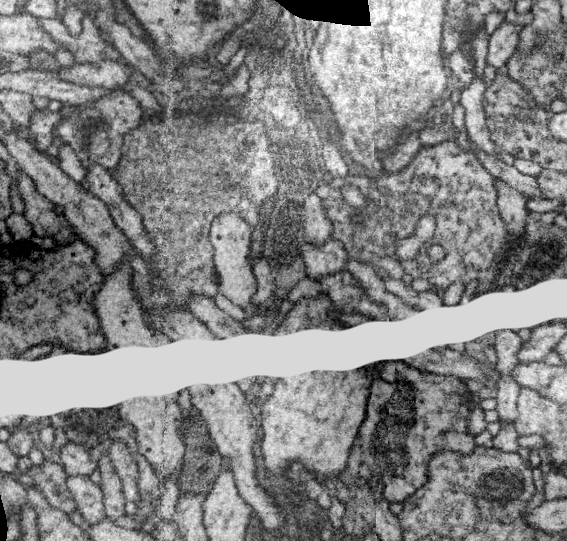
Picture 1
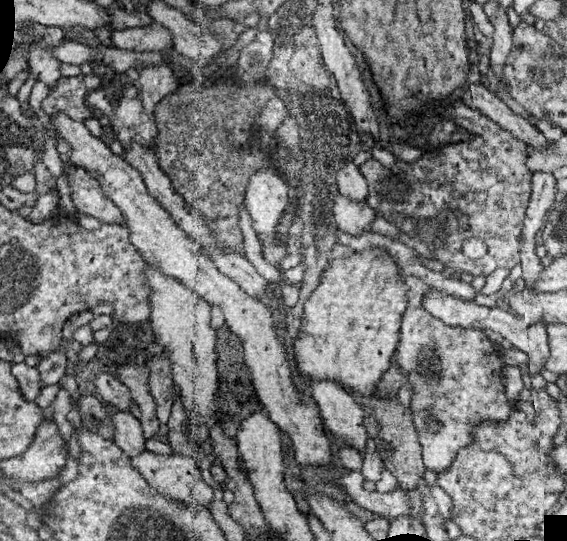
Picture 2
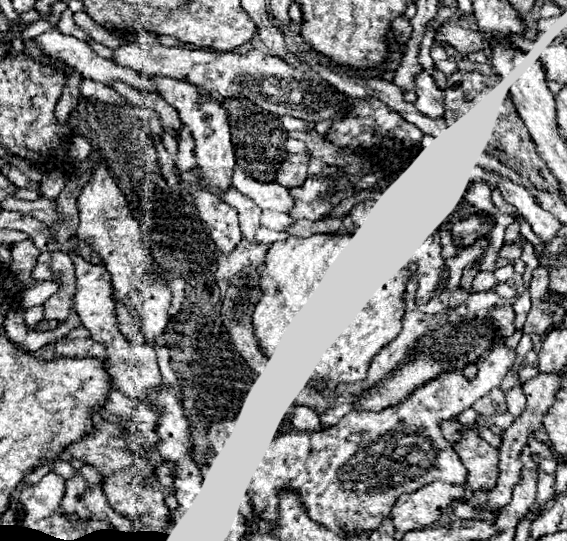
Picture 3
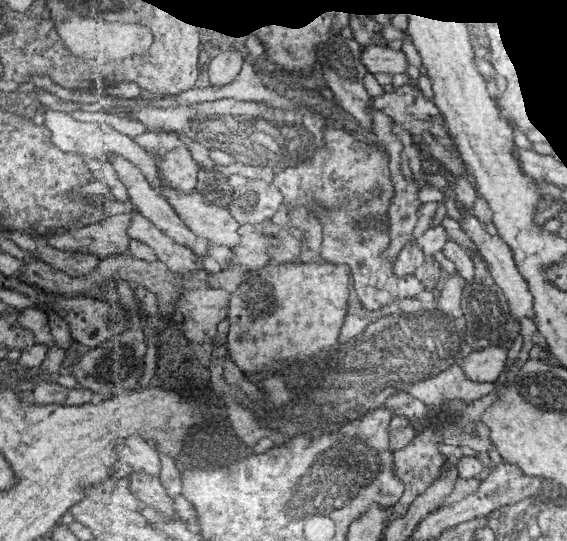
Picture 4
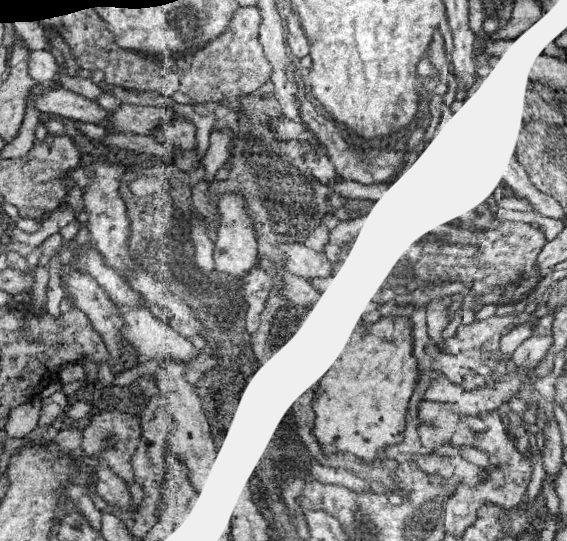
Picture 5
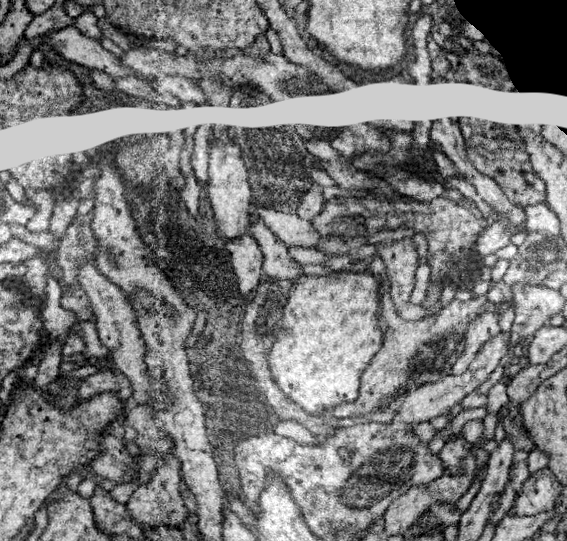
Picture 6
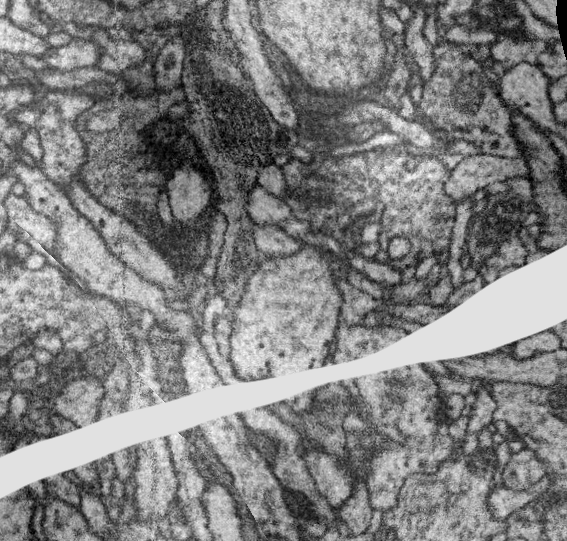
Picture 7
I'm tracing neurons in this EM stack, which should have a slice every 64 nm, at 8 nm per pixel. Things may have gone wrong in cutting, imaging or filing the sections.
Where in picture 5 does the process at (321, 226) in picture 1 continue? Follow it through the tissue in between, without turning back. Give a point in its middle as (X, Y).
(319, 238)

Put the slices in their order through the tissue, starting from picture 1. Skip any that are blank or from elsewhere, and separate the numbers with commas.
1, 2, 7, 5, 6, 3, 4

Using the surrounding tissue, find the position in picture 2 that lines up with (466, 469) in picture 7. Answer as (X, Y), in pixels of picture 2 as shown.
(526, 453)

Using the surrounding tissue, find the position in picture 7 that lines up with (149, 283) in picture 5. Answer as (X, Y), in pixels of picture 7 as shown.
(106, 220)

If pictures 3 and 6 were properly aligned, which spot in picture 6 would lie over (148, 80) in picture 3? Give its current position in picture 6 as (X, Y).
(164, 85)

